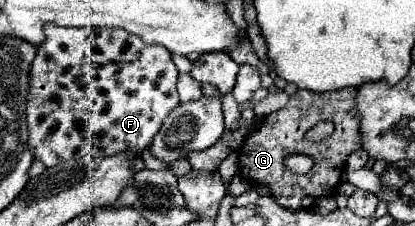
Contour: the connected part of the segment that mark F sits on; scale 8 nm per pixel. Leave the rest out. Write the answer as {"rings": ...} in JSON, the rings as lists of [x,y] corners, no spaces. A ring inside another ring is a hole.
{"rings":[[[46,25],[46,43],[42,43],[38,47],[38,55],[32,63],[32,75],[30,75],[30,95],[28,95],[28,107],[26,107],[28,131],[30,131],[28,143],[34,149],[36,159],[40,159],[46,167],[54,167],[68,159],[82,159],[86,155],[108,157],[108,155],[116,155],[116,153],[142,153],[150,145],[152,137],[160,131],[166,115],[170,115],[170,111],[180,105],[176,83],[178,83],[178,69],[172,61],[172,53],[166,51],[166,47],[146,45],[146,43],[142,43],[142,39],[138,39],[136,35],[130,35],[128,31],[122,31],[122,29],[106,29],[106,27],[66,29],[66,27]]]}

